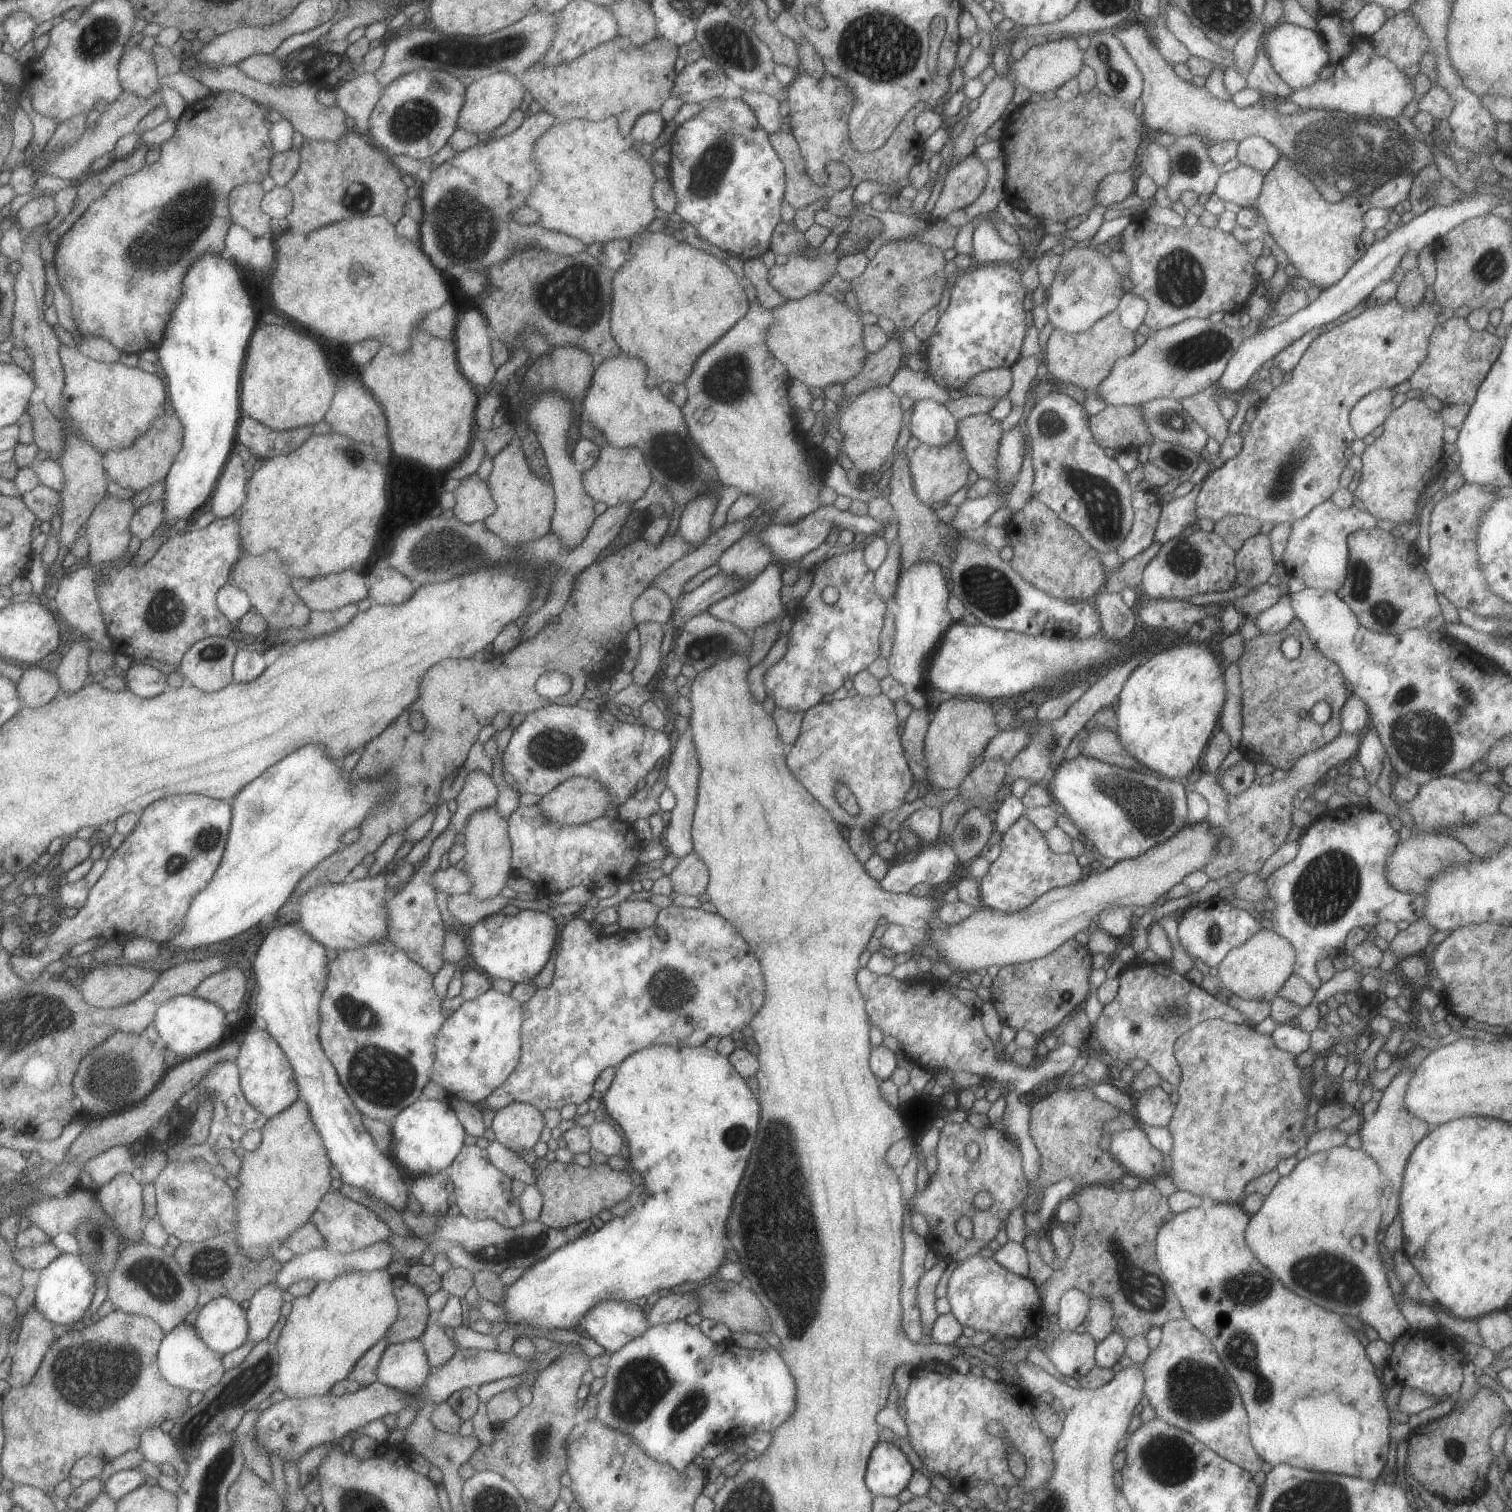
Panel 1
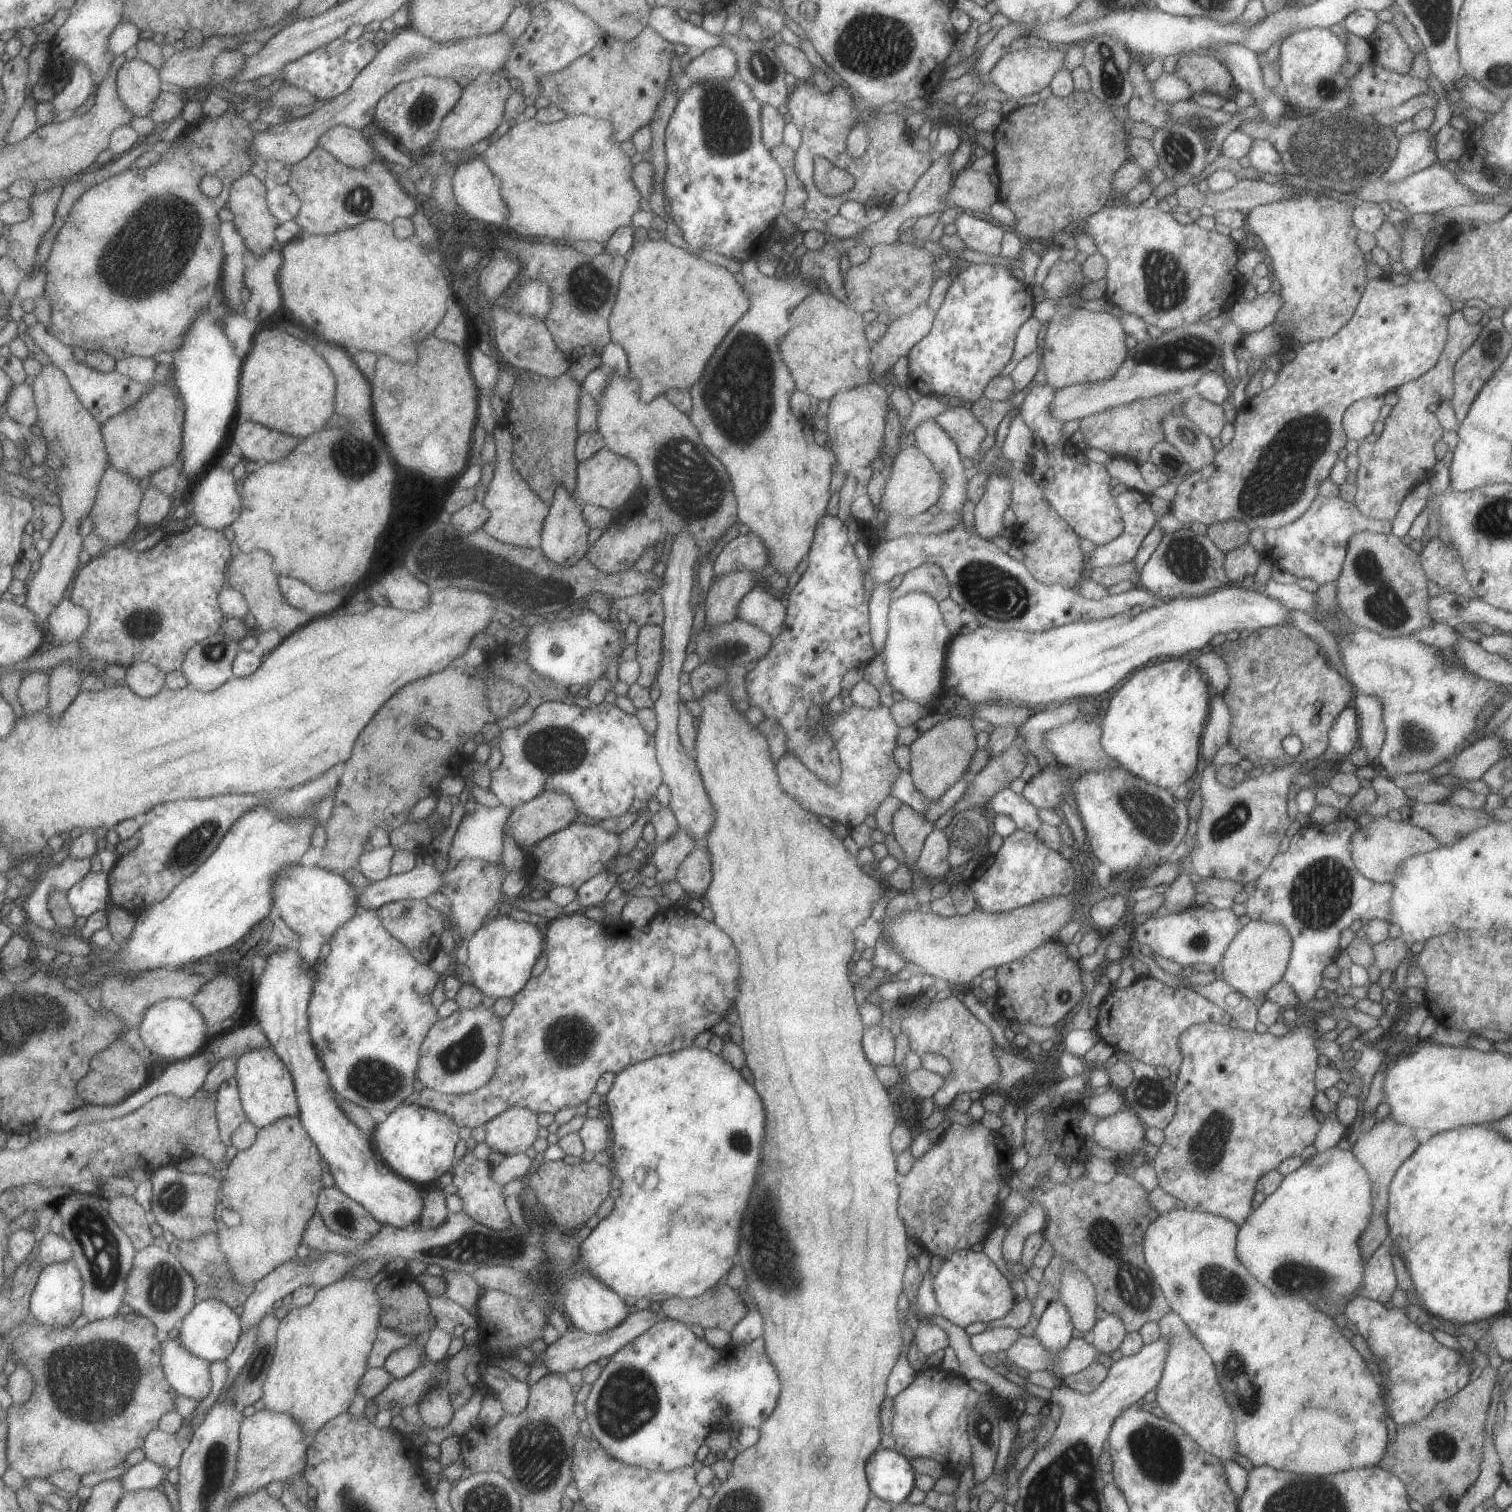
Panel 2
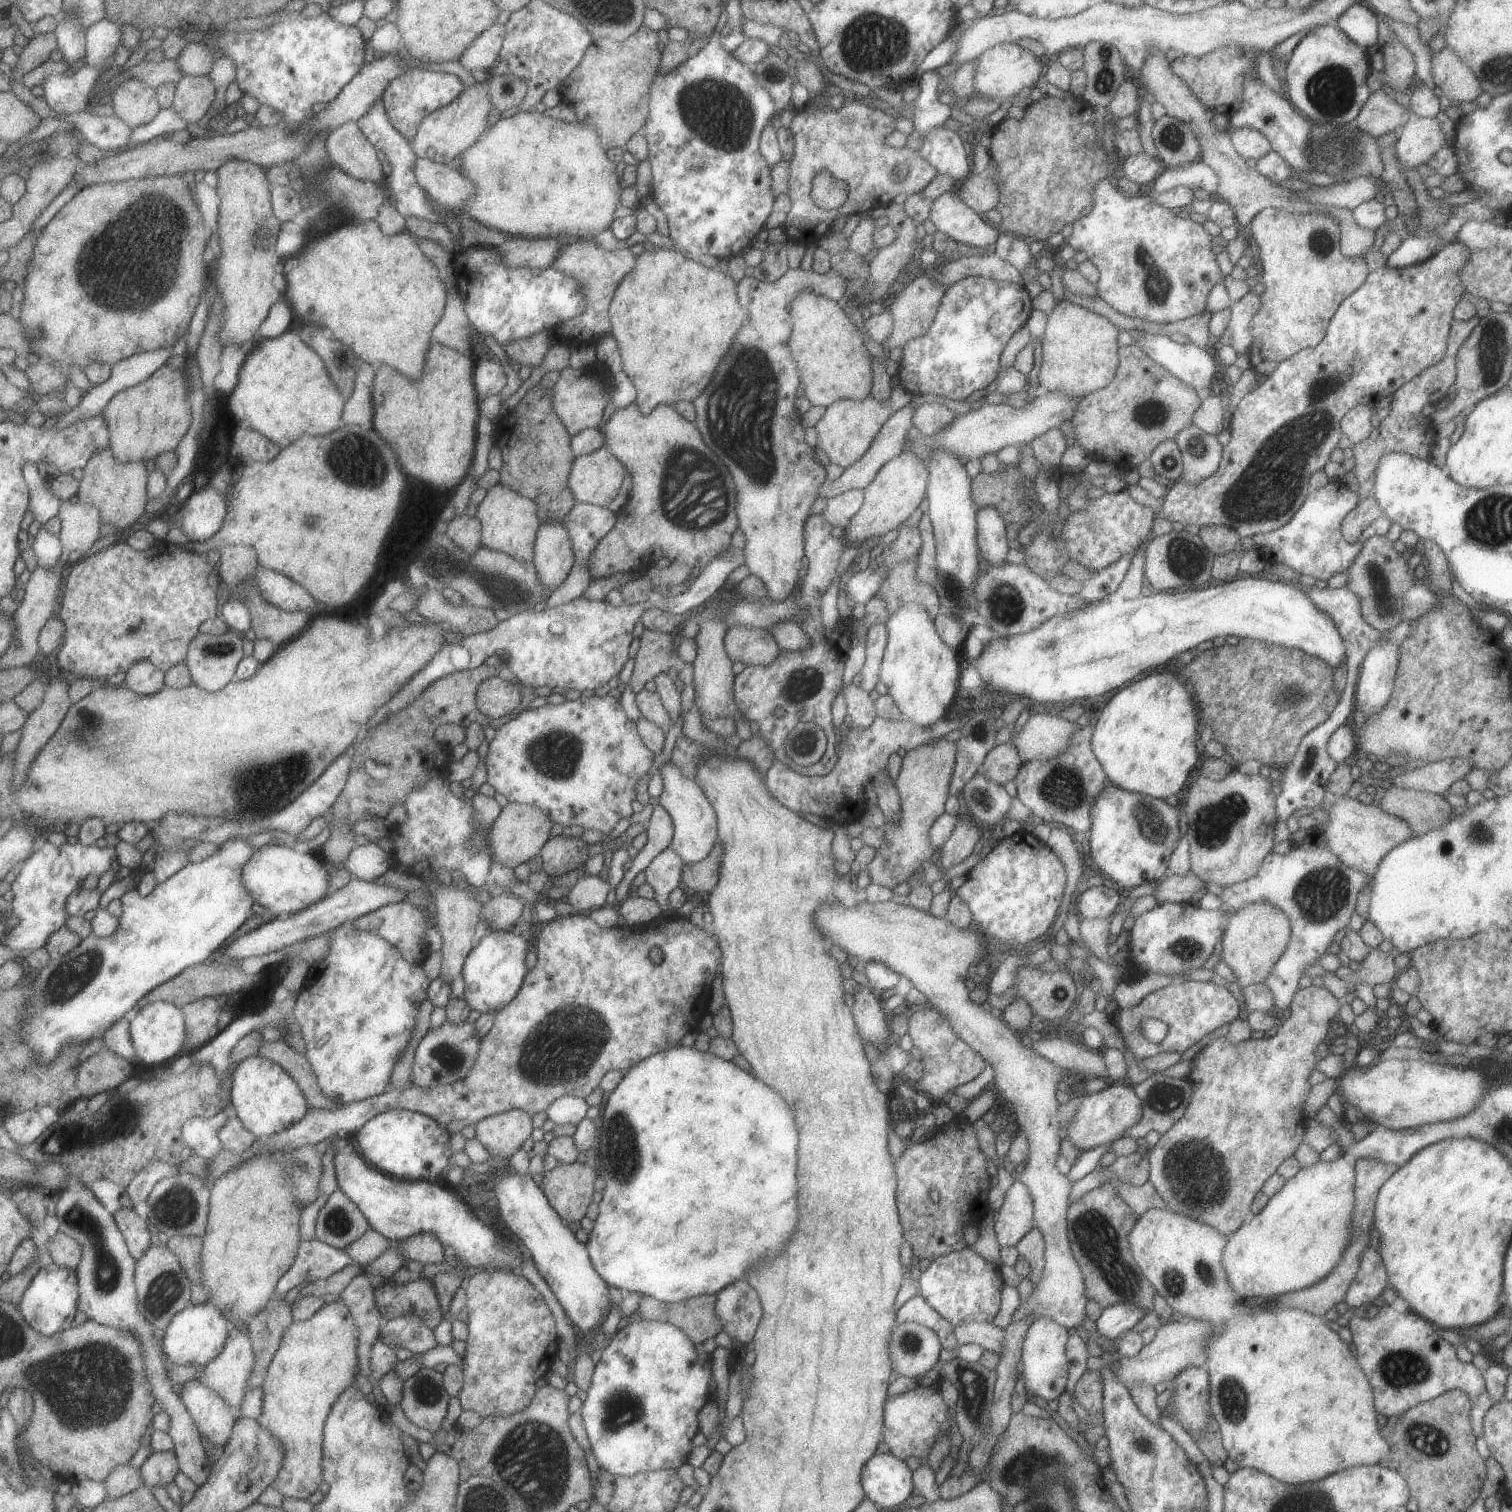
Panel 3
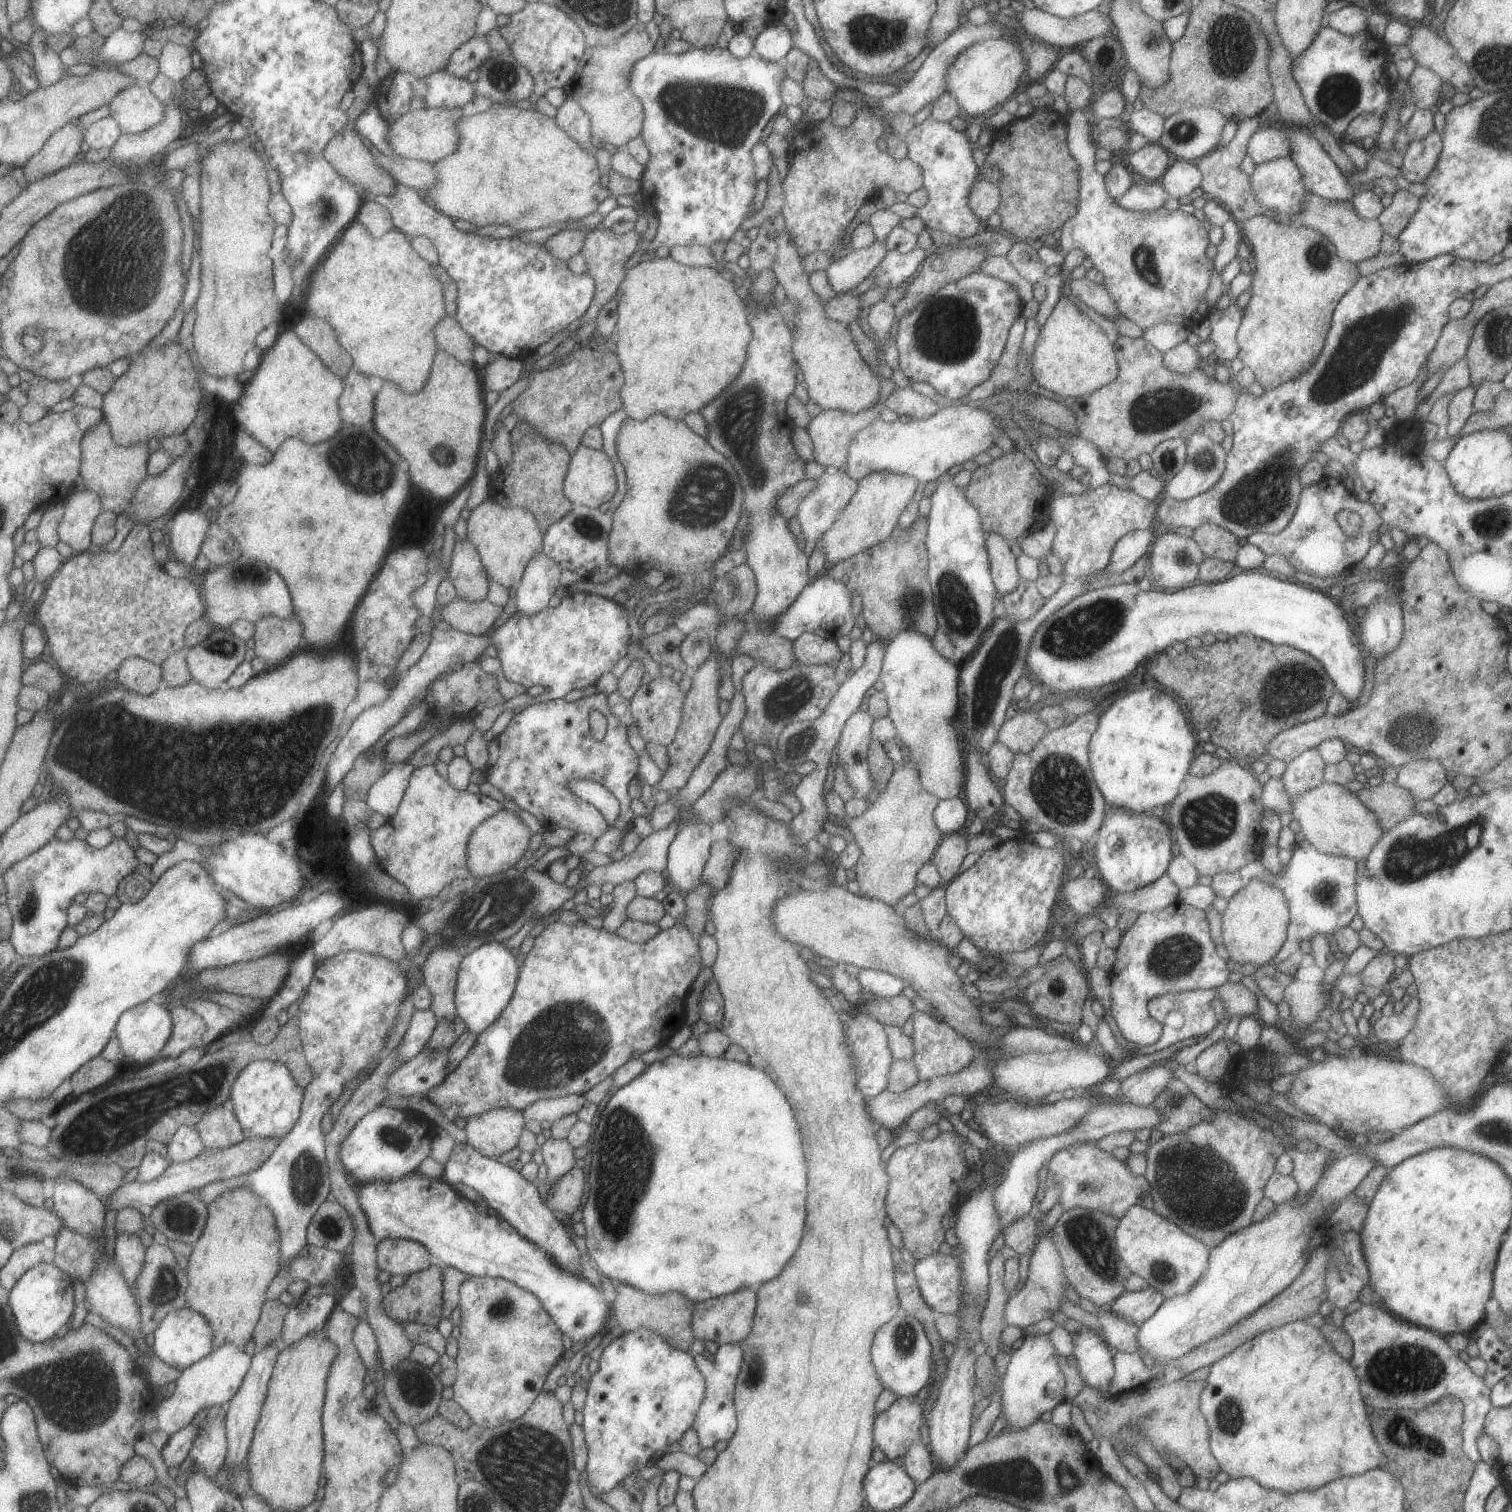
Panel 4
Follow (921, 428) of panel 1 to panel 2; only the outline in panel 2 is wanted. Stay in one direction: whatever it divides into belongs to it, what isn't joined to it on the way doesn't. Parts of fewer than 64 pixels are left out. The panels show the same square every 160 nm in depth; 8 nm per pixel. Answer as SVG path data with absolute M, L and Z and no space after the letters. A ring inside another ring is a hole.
M923 420L923 422L917 424L912 430L915 437L916 448L924 455L927 456L927 460L931 462L935 472L939 474L939 478L943 478L943 486L941 486L941 494L935 502L940 512L945 514L955 514L957 518L961 518L963 503L968 499L967 497L967 480L965 479L965 470L962 464L962 457L955 446L955 442L947 435L947 432L943 432L939 426L935 426L935 420Z

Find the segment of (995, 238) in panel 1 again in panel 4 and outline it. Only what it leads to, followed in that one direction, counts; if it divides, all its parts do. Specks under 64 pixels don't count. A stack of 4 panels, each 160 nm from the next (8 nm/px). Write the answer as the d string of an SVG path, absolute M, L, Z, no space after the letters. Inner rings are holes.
M928 117L911 128L903 141L907 146L906 158L922 170L922 188L927 194L927 202L916 208L917 218L923 222L926 230L945 233L955 240L973 236L984 225L968 206L969 190L980 177L981 168L977 168L973 160L974 146L964 131L956 132L949 123L935 122Z

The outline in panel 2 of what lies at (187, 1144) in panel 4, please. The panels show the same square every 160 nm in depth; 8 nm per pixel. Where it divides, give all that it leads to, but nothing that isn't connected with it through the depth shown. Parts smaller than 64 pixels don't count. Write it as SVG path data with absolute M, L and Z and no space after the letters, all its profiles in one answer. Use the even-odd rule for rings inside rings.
M235 1076L220 1084L217 1096L219 1136L226 1147L232 1146L235 1130L249 1121L249 1116L243 1108L239 1084Z

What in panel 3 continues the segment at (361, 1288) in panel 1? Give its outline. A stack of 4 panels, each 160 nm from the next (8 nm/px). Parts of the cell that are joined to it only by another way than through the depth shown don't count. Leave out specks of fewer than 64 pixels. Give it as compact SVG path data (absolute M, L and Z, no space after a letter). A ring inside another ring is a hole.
M338 1297L328 1299L309 1320L293 1322L283 1336L266 1382L263 1415L257 1422L283 1442L286 1461L271 1484L284 1497L308 1499L323 1482L324 1429L339 1394L356 1382L358 1371L356 1328Z

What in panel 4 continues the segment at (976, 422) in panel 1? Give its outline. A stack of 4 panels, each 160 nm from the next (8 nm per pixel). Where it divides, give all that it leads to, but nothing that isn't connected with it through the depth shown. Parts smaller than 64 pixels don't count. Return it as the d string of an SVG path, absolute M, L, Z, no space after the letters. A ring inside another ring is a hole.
M895 386L883 404L887 411L894 416L905 415L916 420L923 420L940 410L931 398L918 394L911 387Z

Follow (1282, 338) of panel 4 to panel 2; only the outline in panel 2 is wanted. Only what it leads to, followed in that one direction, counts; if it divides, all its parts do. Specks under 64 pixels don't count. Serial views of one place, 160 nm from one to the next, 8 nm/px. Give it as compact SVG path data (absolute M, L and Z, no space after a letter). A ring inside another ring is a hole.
M1299 189L1299 192L1301 196L1297 198L1260 205L1245 215L1245 229L1255 234L1265 246L1270 260L1268 270L1280 285L1277 294L1281 298L1281 307L1275 314L1273 324L1279 324L1279 328L1283 324L1287 328L1283 330L1287 332L1287 336L1283 338L1286 346L1293 346L1295 343L1303 346L1309 342L1330 338L1351 318L1367 284L1365 268L1368 257L1355 246L1355 238L1359 231L1352 222L1354 204L1343 200L1331 200L1324 191L1316 193ZM1315 194L1323 194L1323 202L1317 202Z

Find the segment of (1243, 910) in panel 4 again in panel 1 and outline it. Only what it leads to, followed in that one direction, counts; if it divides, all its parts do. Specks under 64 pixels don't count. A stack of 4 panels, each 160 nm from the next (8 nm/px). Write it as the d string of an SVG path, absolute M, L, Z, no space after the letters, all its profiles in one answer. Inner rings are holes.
M1261 928L1243 944L1231 948L1218 965L1217 981L1231 994L1241 999L1271 1001L1279 988L1292 976L1294 950L1291 944L1271 930Z

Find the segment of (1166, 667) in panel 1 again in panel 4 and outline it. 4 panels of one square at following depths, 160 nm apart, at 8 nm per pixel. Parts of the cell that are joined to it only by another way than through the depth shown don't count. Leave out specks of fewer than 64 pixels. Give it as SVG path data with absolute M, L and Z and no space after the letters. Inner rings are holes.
M1141 688L1115 700L1100 715L1097 729L1088 743L1088 762L1095 786L1106 806L1129 810L1133 814L1150 814L1158 806L1166 808L1176 798L1195 756L1193 749L1200 744L1198 737L1191 734L1181 707L1177 698L1161 688Z

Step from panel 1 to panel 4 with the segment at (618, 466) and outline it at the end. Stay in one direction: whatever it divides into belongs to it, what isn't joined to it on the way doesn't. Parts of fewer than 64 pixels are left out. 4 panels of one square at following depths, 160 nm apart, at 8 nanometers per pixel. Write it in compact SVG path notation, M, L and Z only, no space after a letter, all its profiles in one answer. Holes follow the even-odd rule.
M579 445L570 456L562 490L572 506L595 509L612 501L616 484L616 475L607 454Z

